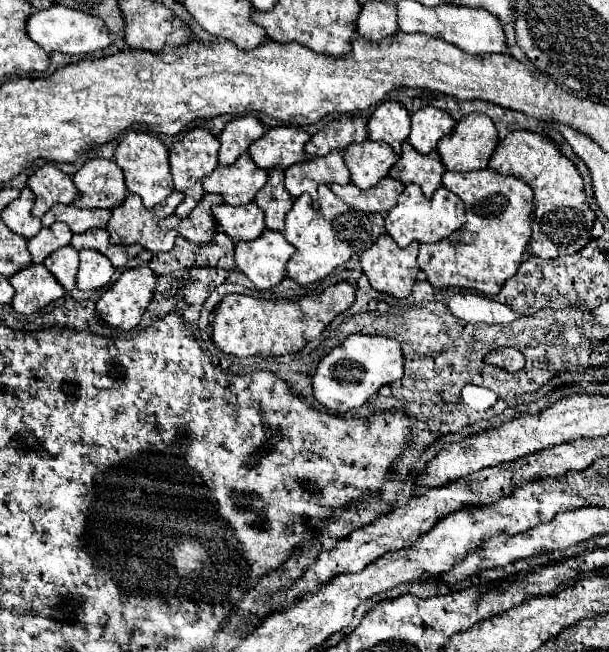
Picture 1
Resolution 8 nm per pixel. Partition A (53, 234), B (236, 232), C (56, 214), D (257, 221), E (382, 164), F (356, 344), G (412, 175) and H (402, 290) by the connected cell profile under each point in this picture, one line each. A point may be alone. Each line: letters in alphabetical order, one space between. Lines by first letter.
A
B D
C
E
F
G
H

